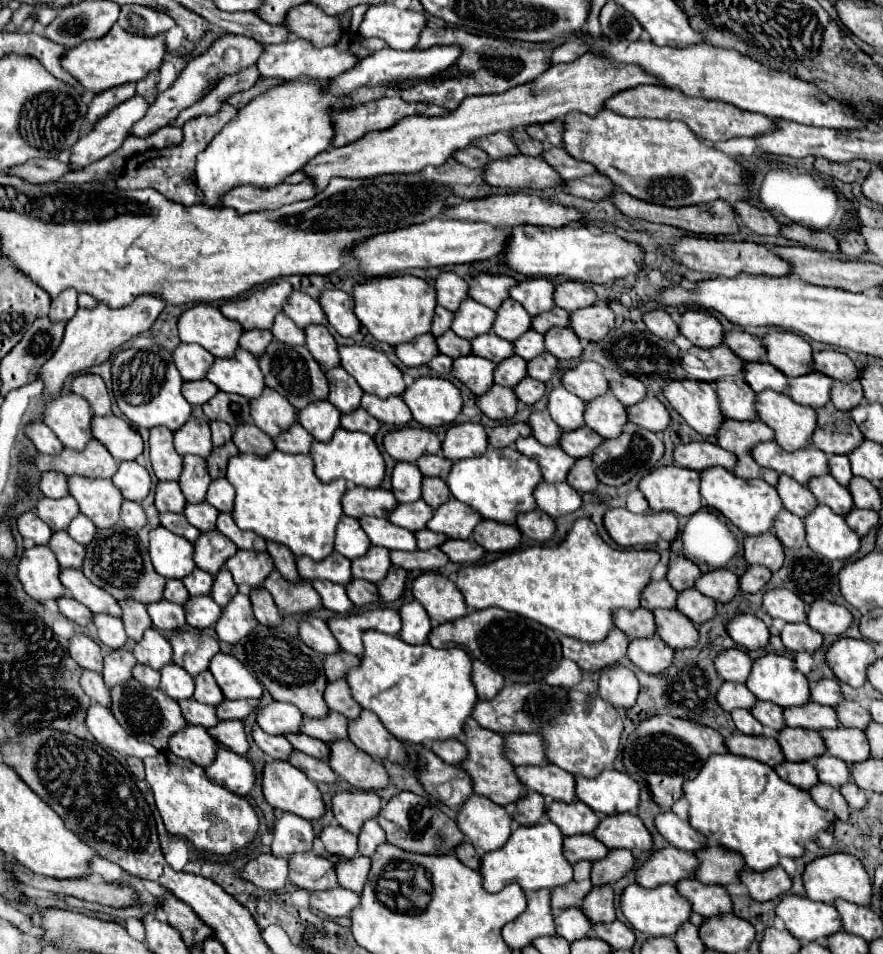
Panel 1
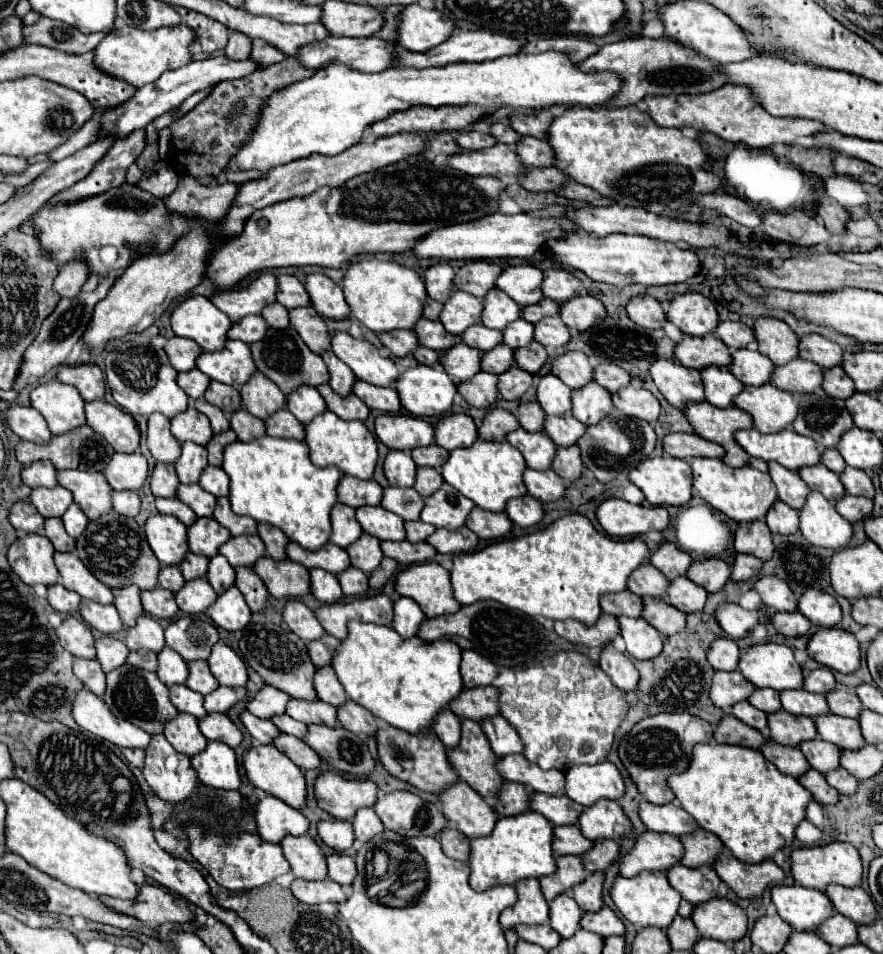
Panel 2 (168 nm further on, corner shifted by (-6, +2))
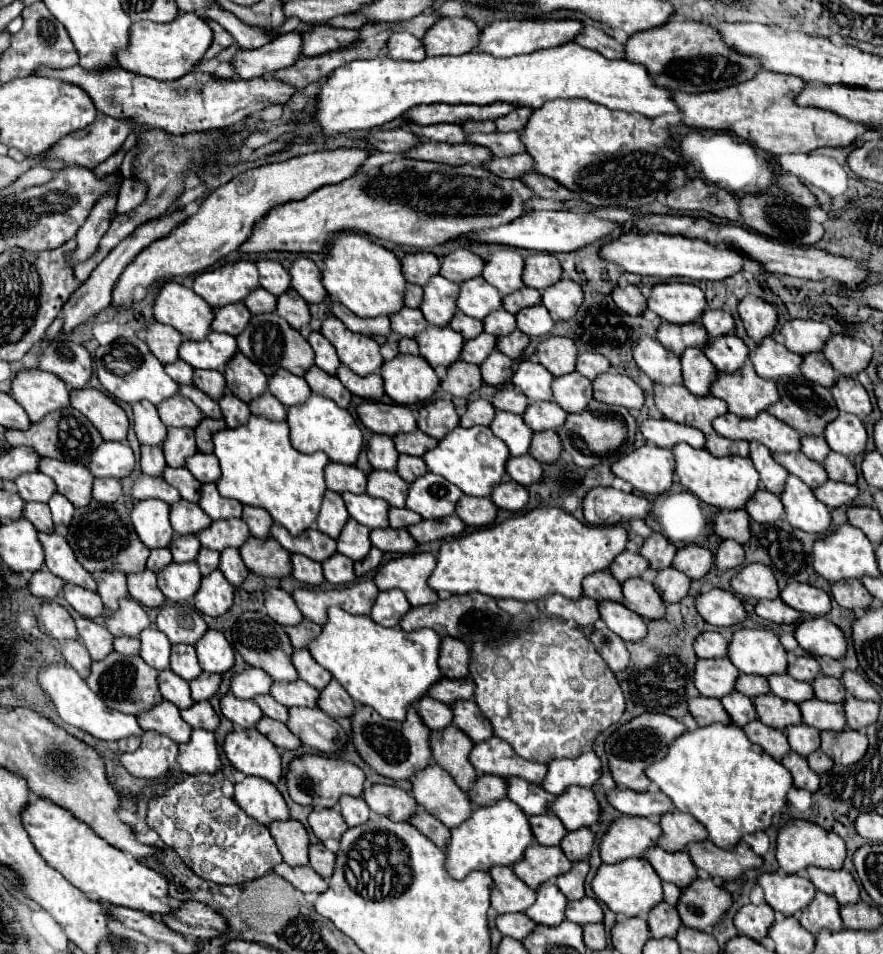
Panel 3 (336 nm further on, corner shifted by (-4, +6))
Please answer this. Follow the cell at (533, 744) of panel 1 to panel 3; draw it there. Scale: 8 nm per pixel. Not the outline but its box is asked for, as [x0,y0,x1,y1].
[452,701,492,743]

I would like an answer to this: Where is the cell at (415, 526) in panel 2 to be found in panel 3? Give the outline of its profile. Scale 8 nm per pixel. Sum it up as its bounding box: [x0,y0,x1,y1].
[388,507,422,529]

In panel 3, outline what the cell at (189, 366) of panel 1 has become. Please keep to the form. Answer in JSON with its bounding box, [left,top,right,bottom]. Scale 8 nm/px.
[146,323,182,365]

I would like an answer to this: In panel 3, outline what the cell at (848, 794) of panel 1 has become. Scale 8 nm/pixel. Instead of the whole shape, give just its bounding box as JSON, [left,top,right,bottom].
[806,749,834,773]

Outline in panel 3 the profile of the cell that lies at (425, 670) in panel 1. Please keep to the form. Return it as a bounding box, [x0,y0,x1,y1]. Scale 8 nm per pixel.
[308,607,442,721]

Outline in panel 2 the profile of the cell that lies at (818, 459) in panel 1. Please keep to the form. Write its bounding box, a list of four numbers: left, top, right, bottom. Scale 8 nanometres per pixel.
[736,429,822,471]

